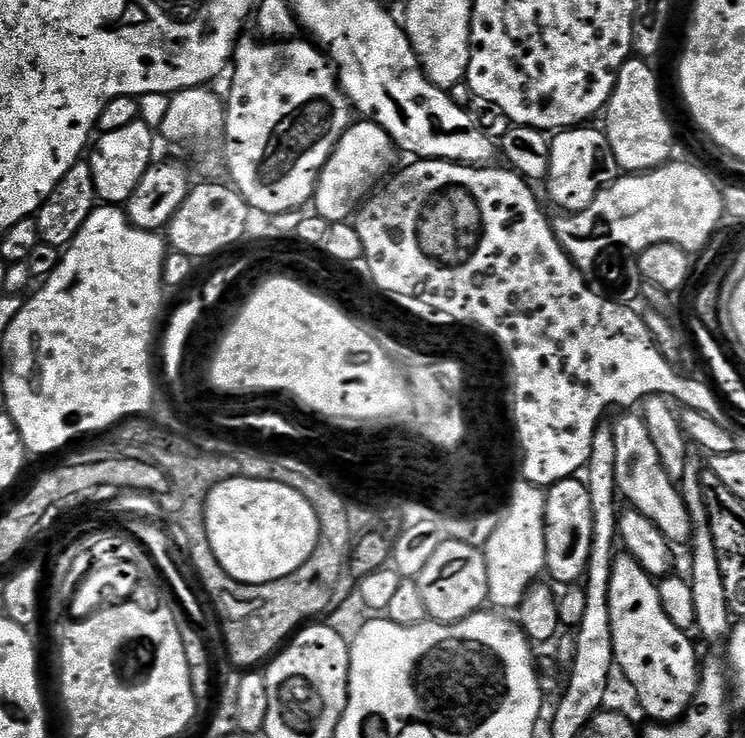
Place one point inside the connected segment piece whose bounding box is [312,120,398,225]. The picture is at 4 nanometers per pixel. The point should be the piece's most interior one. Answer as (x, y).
(365, 152)

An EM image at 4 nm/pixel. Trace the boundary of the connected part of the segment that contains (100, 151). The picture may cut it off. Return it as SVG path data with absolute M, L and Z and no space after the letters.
M144 118L135 120L130 122L130 126L122 126L119 130L100 132L95 137L86 162L94 174L94 190L97 201L108 206L127 205L130 194L134 194L134 189L138 187L138 182L142 182L146 170L152 167L154 163L152 155L156 152L158 136L153 125L151 128L146 120Z

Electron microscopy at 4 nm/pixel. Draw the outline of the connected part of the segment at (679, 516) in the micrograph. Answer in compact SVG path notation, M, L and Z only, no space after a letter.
M620 414L612 424L614 447L618 449L618 458L614 461L616 491L621 497L629 500L635 511L646 514L654 526L668 539L673 546L687 545L692 539L690 514L680 493L677 481L672 480L662 468L662 459L658 456L657 447L650 436L650 430L640 414Z

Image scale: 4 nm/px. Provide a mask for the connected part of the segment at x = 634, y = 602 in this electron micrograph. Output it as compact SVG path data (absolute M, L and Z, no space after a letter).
M617 555L610 574L610 630L614 634L615 667L630 678L634 690L644 708L645 717L652 722L675 722L693 707L700 685L701 661L696 661L696 648L687 631L674 626L662 608L657 581L642 570L633 556Z

